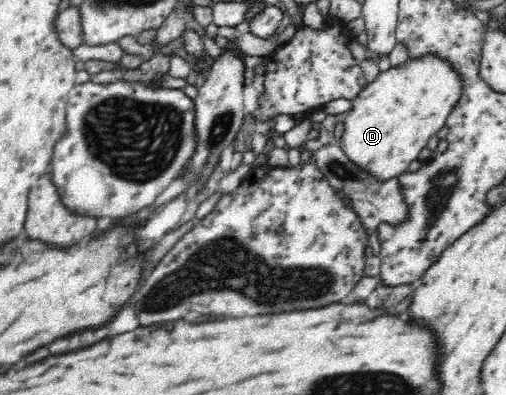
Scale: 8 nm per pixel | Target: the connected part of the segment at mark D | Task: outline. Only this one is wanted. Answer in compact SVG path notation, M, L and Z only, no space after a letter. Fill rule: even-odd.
M411 59L401 67L391 67L365 85L350 102L351 108L345 114L343 132L337 139L338 145L352 164L364 170L377 182L396 178L407 171L409 163L417 159L419 152L426 147L427 140L445 125L447 115L455 106L460 94L461 83L458 74L447 63L443 63L443 59Z

